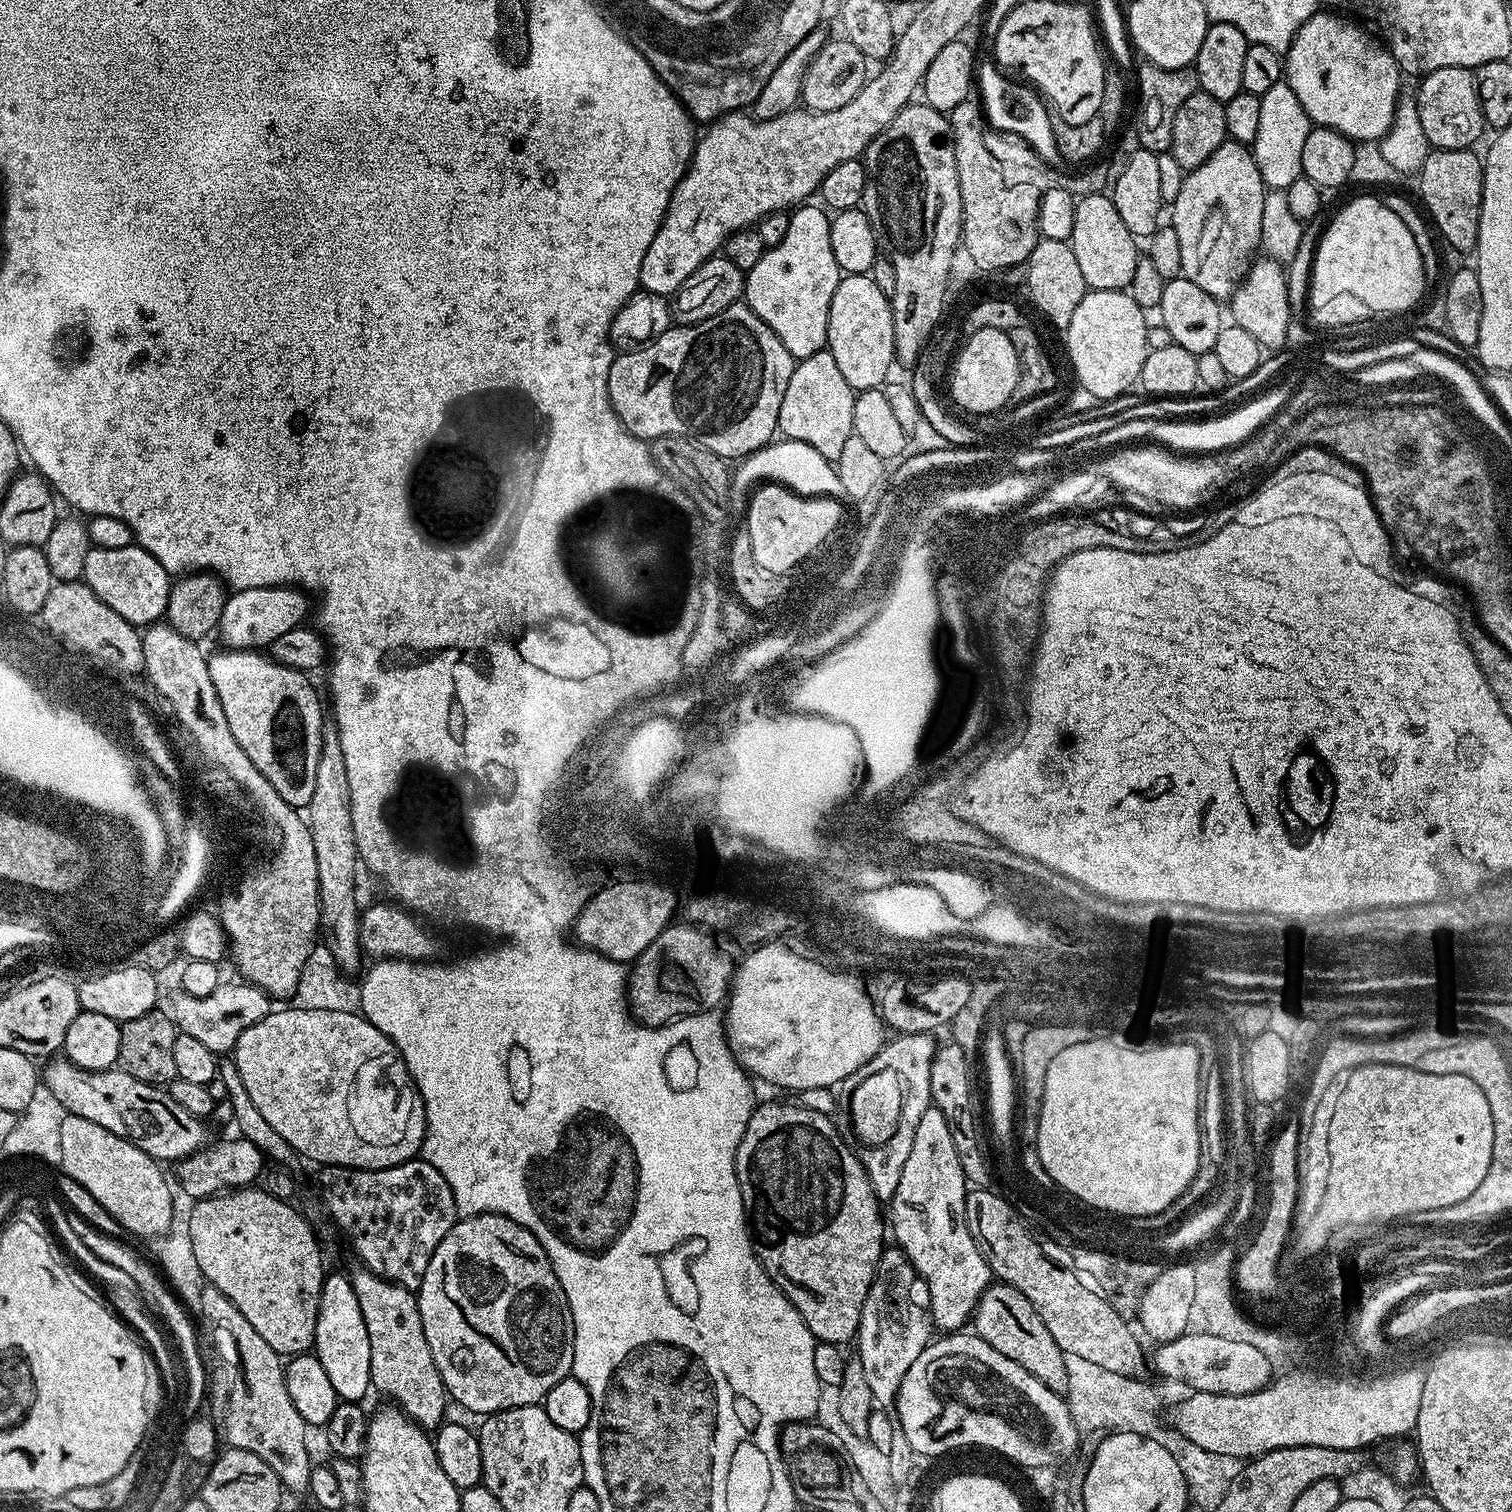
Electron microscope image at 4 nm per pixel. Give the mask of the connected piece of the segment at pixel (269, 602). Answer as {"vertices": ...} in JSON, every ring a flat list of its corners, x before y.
{"vertices":[[283,584,237,588,225,599,218,636,225,640,228,648,267,649,268,645,274,642,274,638,282,638,282,634,290,634,290,630,305,623,304,615,308,612,307,598,309,599,299,587]]}

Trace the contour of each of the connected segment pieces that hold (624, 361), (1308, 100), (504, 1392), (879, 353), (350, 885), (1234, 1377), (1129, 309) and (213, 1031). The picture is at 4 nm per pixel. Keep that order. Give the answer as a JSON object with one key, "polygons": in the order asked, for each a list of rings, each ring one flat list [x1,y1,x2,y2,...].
{"polygons":[[[737,302,722,310,720,313,708,317,697,324,681,324,666,330,656,340,649,340,648,343,639,345,631,350,624,350,613,359,608,375,608,400,616,411,616,417,620,419,624,428,634,436,640,437,645,442,655,441,657,438,687,438,700,445,701,448,708,448,714,454,723,456,729,462,739,461,741,458,756,452,759,448,765,448,768,443,777,435,780,423,780,411,782,410,782,398,786,394,786,386,790,386,790,378,794,374,797,361,782,346,778,334,754,314,754,310,743,302]],[[1318,10,1309,18,1298,30,1298,34,1292,39,1292,44,1288,47,1286,53,1286,83,1292,87,1294,94,1298,98,1298,102,1302,106,1302,110,1306,110,1309,120,1313,125,1321,128,1333,128,1338,130,1343,136,1347,136,1353,142,1361,142,1360,140,1372,140,1372,142,1379,142,1381,138,1388,132,1389,126,1392,124,1392,119,1396,113,1396,102,1402,95,1400,89,1400,79,1402,73,1400,68,1396,65,1396,60,1392,57,1391,52,1387,47,1367,27,1359,28,1355,19,1349,18,1344,14,1337,14,1332,10]],[[487,1212,481,1216,465,1216,457,1219,456,1225,448,1231,446,1238,442,1238,435,1254,430,1258,430,1266,426,1266,426,1274,422,1278,416,1296,416,1305,422,1318,422,1330,426,1334,426,1342,430,1346,430,1354,434,1358,434,1366,442,1378,444,1389,448,1391,449,1397,455,1403,457,1400,468,1412,491,1414,518,1406,540,1404,550,1390,550,1386,558,1386,558,1382,562,1382,572,1371,572,1342,570,1339,572,1312,568,1309,566,1294,554,1274,552,1263,542,1242,538,1242,538,1238,534,1238,534,1234,526,1230,526,1226,510,1218]],[[845,275,834,290,826,348,831,352,834,362,838,362,842,378,846,378,848,385,857,393,880,388,889,379,888,371,894,368,896,359,892,301,875,285,871,275]],[[334,728,324,731,324,745,314,777,314,798,310,798,306,809,306,823,314,838,314,854,318,858,322,944,330,950,342,973,355,974,360,968,360,956,362,957,362,908,355,902,358,857,354,842,354,822,350,818,350,781,346,775,346,758,342,758,340,733]],[[1187,1331,1173,1341,1157,1343,1156,1353,1151,1353,1150,1364,1160,1376,1185,1384,1188,1390,1214,1394,1250,1394,1267,1388,1273,1375,1270,1363,1262,1351,1247,1342,1230,1342,1211,1334]],[[1095,290,1085,291,1070,326,1066,329,1068,336,1068,360,1076,371,1079,387,1090,390,1103,402,1116,396,1125,395,1131,384,1140,379,1142,362,1149,354,1149,321,1144,321,1145,309,1134,302,1127,291]],[[235,982,221,983,217,990,204,998,194,998,193,995,186,995,183,992,176,994,171,1015,180,1032,205,1043,211,1052,226,1054,235,1049,238,1038,242,1038,242,1034,250,1030,254,1022,266,1018,273,1008,273,1001,261,988,247,982]]]}

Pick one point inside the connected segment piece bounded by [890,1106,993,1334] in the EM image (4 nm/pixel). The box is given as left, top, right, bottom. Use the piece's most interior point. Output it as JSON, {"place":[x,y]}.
{"place":[928,1208]}

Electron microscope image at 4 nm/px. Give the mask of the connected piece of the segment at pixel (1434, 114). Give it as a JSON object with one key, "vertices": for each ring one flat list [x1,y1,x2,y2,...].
{"vertices":[[1443,68,1434,70,1419,81,1420,89,1414,92,1418,106,1418,119,1433,149,1471,149,1472,143,1486,132,1476,78,1470,68]]}

